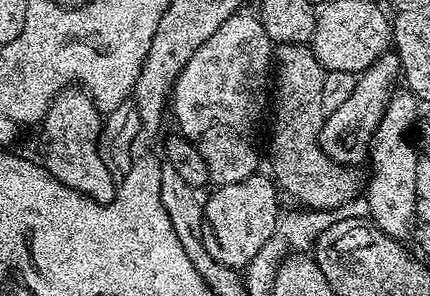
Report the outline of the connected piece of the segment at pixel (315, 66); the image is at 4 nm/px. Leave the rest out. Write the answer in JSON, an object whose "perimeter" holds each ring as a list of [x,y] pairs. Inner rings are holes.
{"perimeter":[[[280,44],[274,50],[278,80],[274,82],[274,124],[270,146],[271,175],[277,187],[311,210],[332,210],[359,195],[362,178],[351,165],[338,164],[319,146],[319,134],[324,125],[325,69],[309,45]]]}

